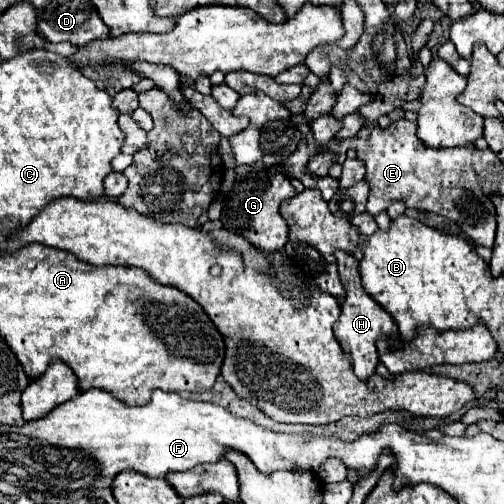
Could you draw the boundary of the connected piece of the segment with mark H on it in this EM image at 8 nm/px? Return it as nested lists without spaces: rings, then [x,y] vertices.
[[[337,250],[335,256],[337,256],[339,278],[345,288],[345,302],[341,306],[341,316],[335,322],[333,332],[335,332],[335,338],[339,340],[343,352],[351,358],[355,376],[361,378],[363,382],[367,382],[375,374],[375,368],[379,364],[379,352],[377,352],[379,338],[389,338],[391,334],[397,334],[395,320],[391,320],[391,316],[379,304],[375,304],[375,300],[371,300],[371,296],[367,296],[367,292],[363,290],[361,276],[359,276],[359,262],[343,250]]]

